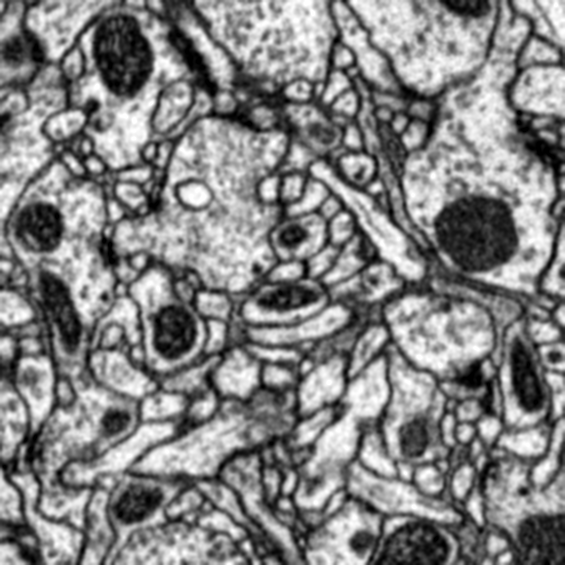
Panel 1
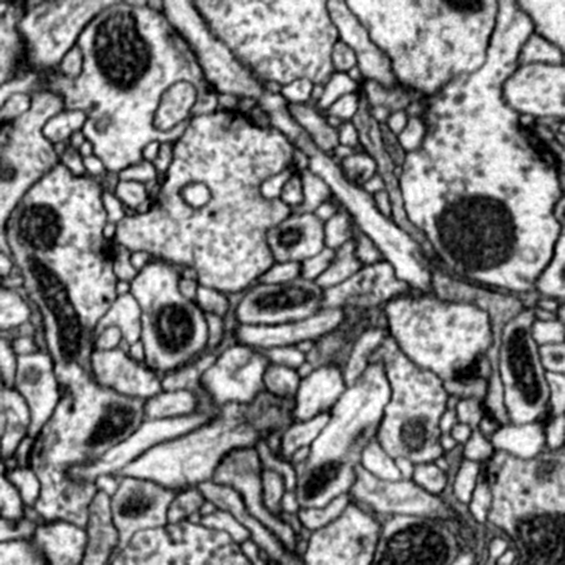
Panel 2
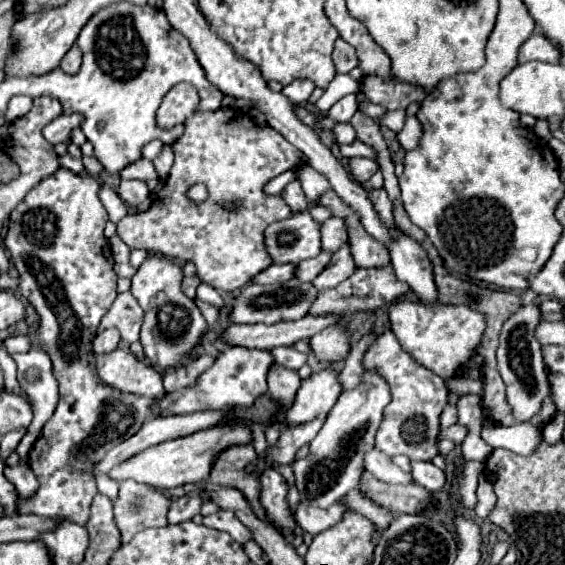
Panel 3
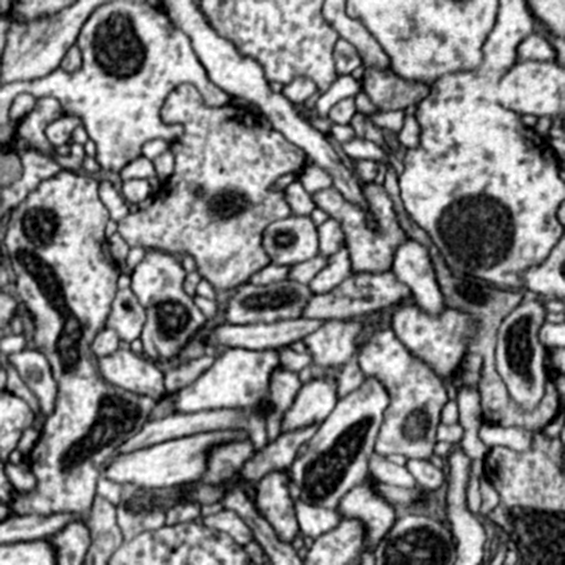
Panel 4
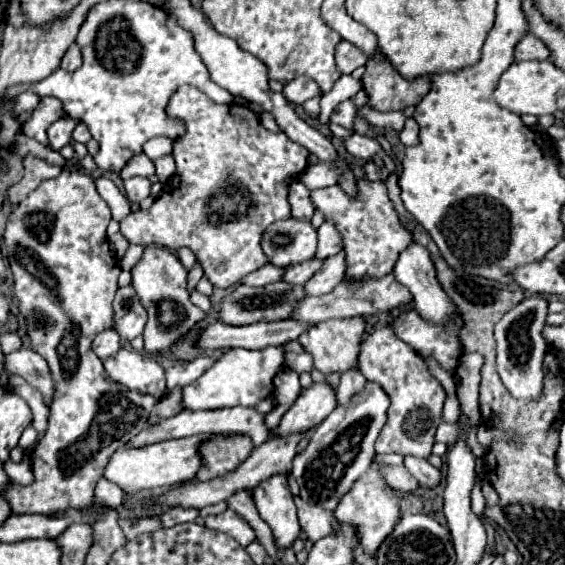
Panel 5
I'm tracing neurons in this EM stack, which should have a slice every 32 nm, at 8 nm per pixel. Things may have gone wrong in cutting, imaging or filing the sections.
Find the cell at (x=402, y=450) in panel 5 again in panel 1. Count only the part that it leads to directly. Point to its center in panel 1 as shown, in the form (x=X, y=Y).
(x=412, y=433)

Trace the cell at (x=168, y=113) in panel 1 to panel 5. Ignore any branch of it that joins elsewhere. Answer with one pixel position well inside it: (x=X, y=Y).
(x=225, y=147)

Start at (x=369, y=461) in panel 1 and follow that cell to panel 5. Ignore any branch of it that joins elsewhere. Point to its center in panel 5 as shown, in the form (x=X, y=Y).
(x=401, y=479)

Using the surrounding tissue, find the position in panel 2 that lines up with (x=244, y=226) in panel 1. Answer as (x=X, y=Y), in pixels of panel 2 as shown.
(x=244, y=226)

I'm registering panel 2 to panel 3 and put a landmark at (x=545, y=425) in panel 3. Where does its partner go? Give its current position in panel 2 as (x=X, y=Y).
(x=545, y=425)

